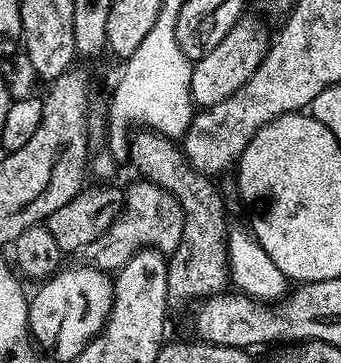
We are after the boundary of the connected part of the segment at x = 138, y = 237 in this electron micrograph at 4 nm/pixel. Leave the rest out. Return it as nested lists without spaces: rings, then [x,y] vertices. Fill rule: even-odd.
[[[138,181],[125,191],[125,210],[121,217],[107,228],[107,232],[93,245],[85,245],[77,252],[84,264],[96,267],[98,271],[117,273],[135,255],[148,246],[164,253],[174,253],[181,245],[185,229],[185,217],[181,205],[165,189],[146,181]],[[127,211],[127,212],[126,212]]]

